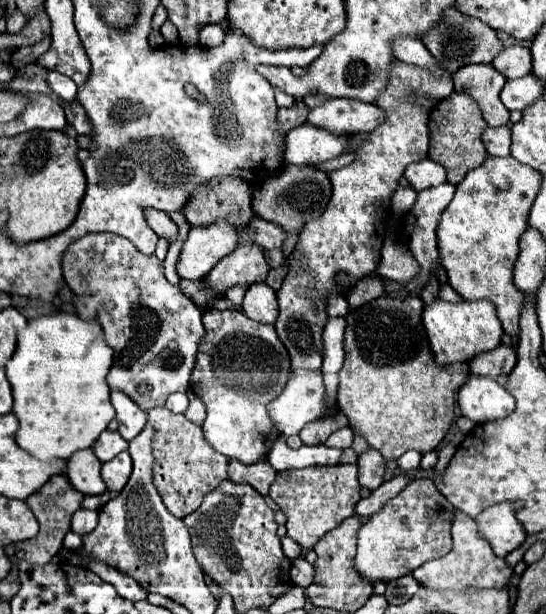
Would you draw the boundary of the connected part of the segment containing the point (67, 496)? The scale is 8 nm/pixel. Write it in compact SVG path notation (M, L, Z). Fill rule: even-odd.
M55 475L51 477L43 487L41 491L33 493L31 497L27 497L27 505L31 507L33 515L37 517L41 529L39 529L39 535L35 539L29 539L23 543L23 551L25 551L25 559L31 561L31 563L37 563L37 565L45 565L49 563L57 551L61 549L63 545L63 539L67 535L67 531L71 529L71 517L73 513L81 507L81 501L83 501L85 495L81 495L67 479L67 475Z

